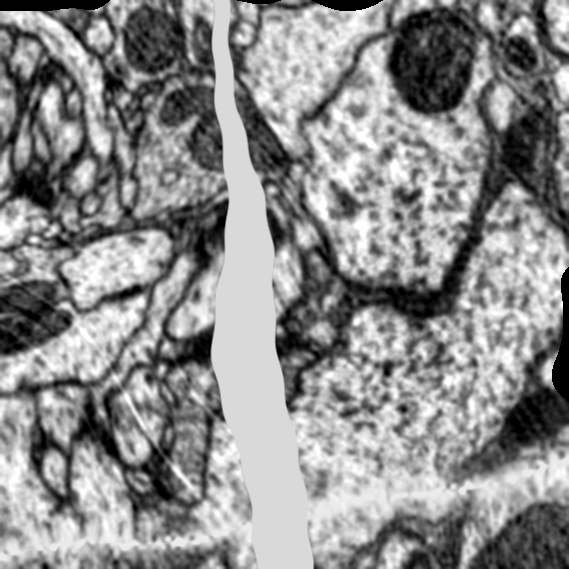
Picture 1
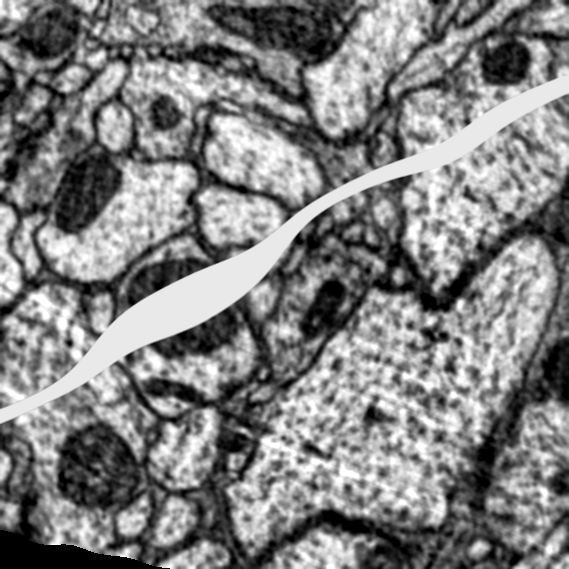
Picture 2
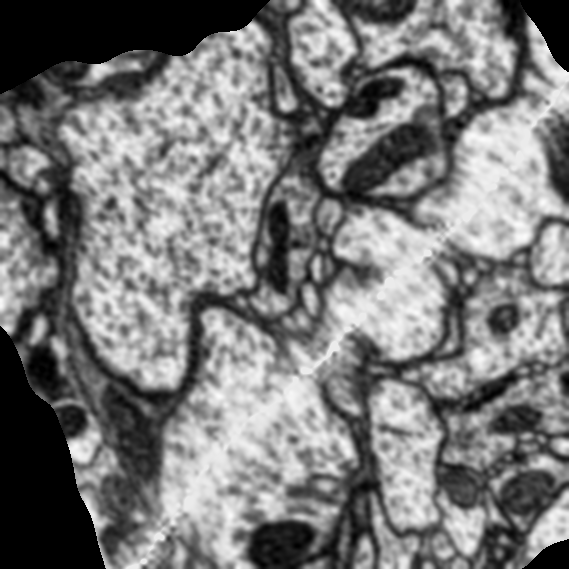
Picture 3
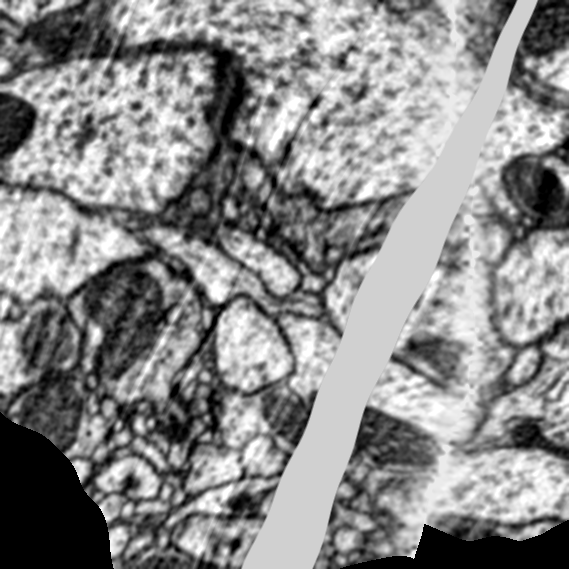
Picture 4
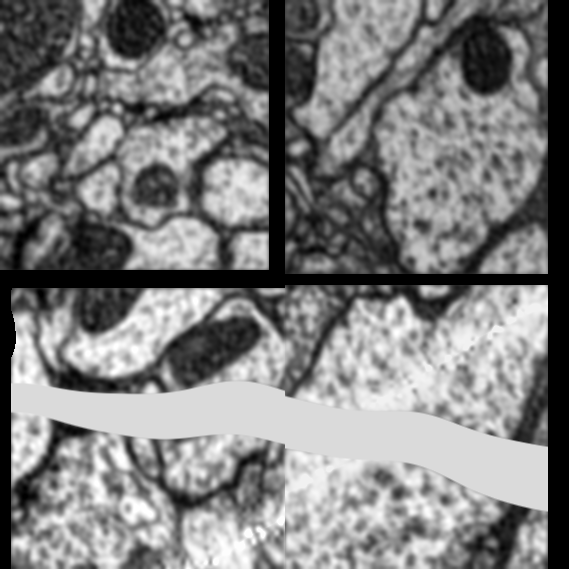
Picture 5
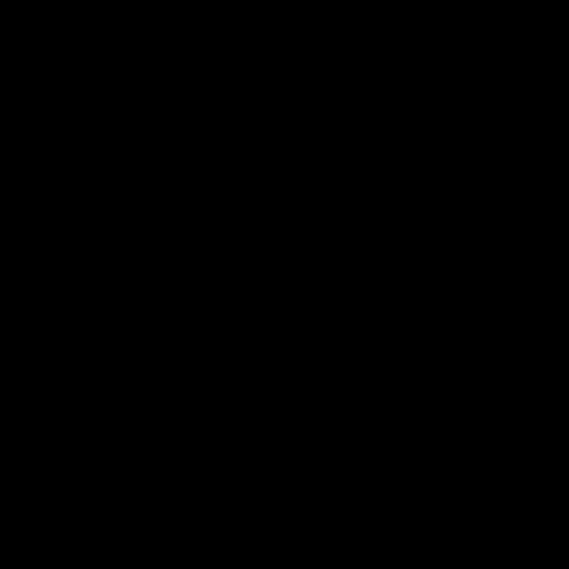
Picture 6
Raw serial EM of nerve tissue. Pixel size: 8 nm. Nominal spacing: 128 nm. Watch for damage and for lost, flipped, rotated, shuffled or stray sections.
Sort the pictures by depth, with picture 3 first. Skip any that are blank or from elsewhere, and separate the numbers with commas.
3, 2, 5, 4, 1

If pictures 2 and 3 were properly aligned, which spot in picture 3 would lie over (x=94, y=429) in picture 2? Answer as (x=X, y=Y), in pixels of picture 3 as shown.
(x=410, y=18)

